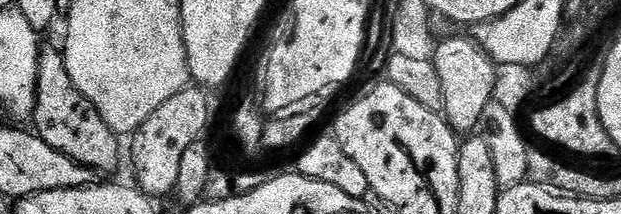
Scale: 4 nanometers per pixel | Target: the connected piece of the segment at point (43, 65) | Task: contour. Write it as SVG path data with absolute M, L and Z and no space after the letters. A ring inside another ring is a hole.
M60 46L40 48L37 104L31 116L31 127L39 138L51 145L51 149L59 149L59 153L71 157L71 161L79 161L79 165L87 165L92 171L113 171L121 159L118 132L99 117L99 109L95 109L92 99L79 93L77 83L71 81L71 73L67 73L65 53Z

